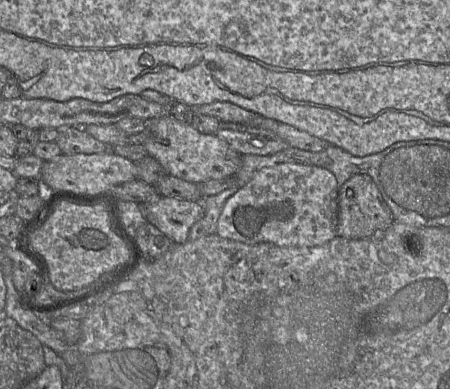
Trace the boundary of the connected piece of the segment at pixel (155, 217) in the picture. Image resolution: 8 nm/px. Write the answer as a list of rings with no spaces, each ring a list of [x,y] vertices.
[[[160,196],[142,206],[147,222],[155,225],[174,243],[185,243],[191,227],[204,215],[202,202]]]

